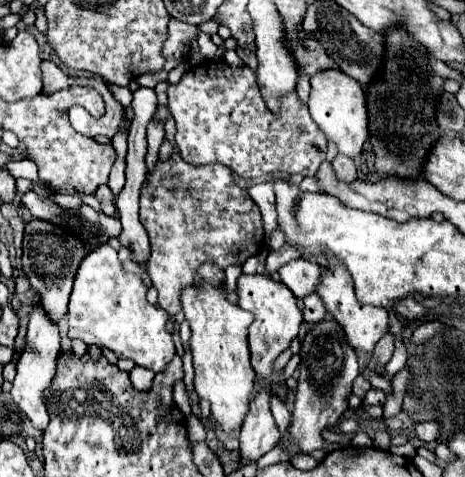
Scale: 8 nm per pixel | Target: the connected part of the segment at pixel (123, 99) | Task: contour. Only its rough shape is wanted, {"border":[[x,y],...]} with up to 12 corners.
{"border":[[106,82],[108,90],[112,92],[114,100],[124,110],[122,124],[126,124],[126,108],[132,102],[130,88]]}

